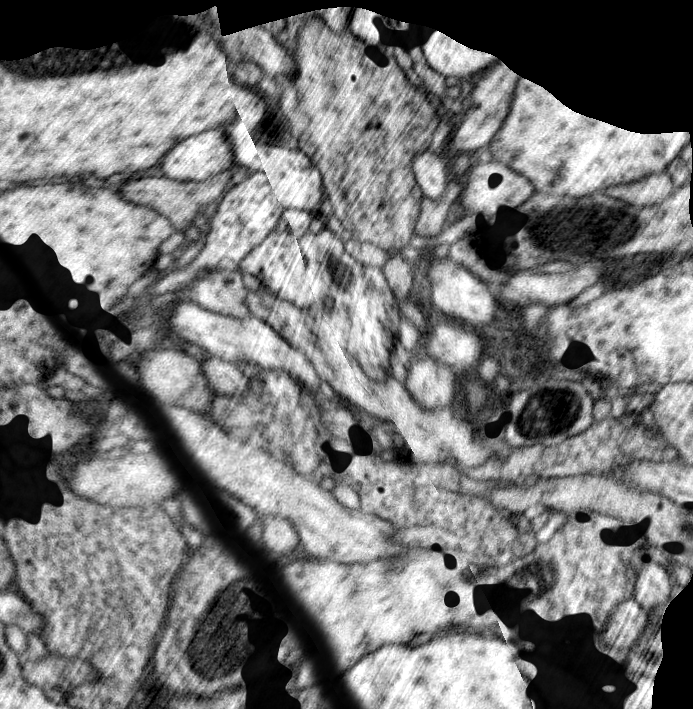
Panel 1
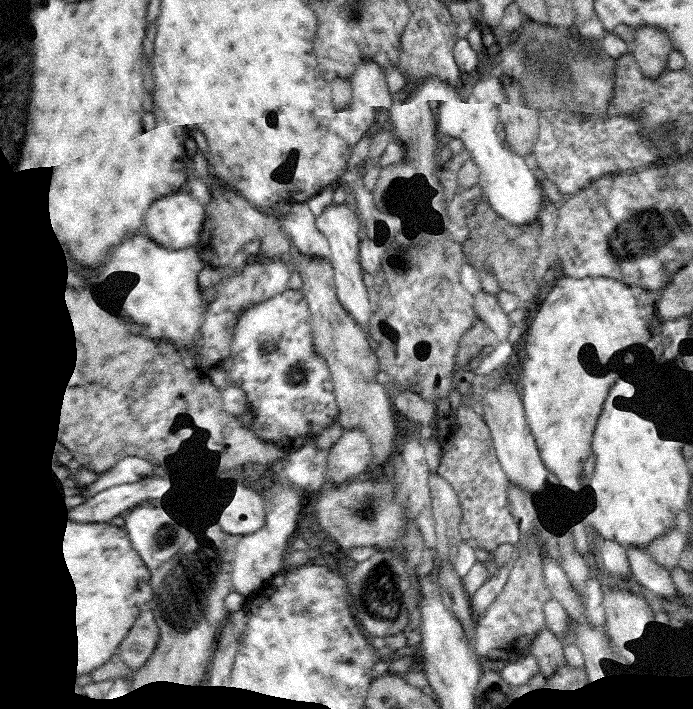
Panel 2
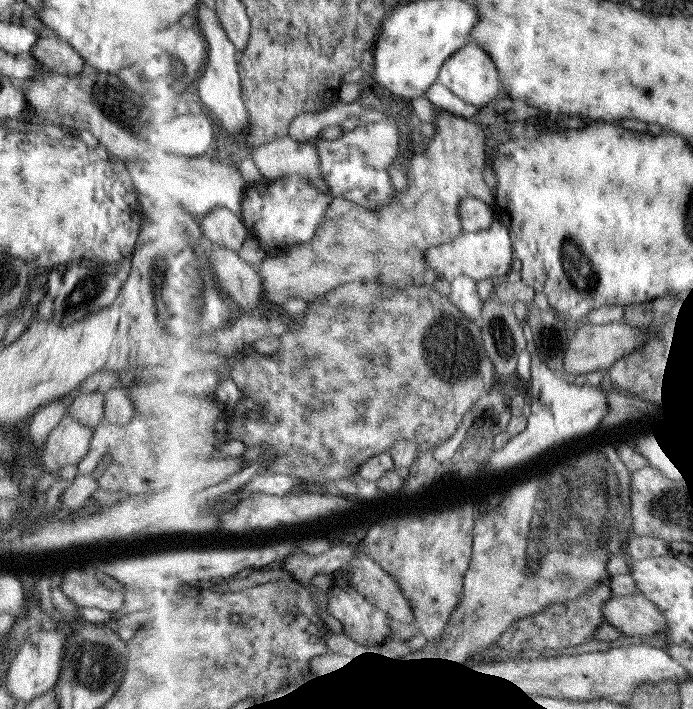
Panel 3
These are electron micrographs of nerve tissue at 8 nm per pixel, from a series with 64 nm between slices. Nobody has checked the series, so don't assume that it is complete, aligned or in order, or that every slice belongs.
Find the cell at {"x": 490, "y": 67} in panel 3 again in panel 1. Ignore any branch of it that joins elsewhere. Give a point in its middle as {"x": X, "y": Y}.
{"x": 197, "y": 158}

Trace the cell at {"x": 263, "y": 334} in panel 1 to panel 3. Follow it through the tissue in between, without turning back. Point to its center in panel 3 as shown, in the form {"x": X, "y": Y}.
{"x": 495, "y": 253}

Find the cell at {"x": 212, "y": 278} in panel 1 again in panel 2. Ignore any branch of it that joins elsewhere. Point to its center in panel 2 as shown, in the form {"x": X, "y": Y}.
{"x": 301, "y": 225}

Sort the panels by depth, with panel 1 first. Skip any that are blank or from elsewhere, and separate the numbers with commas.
1, 2, 3

